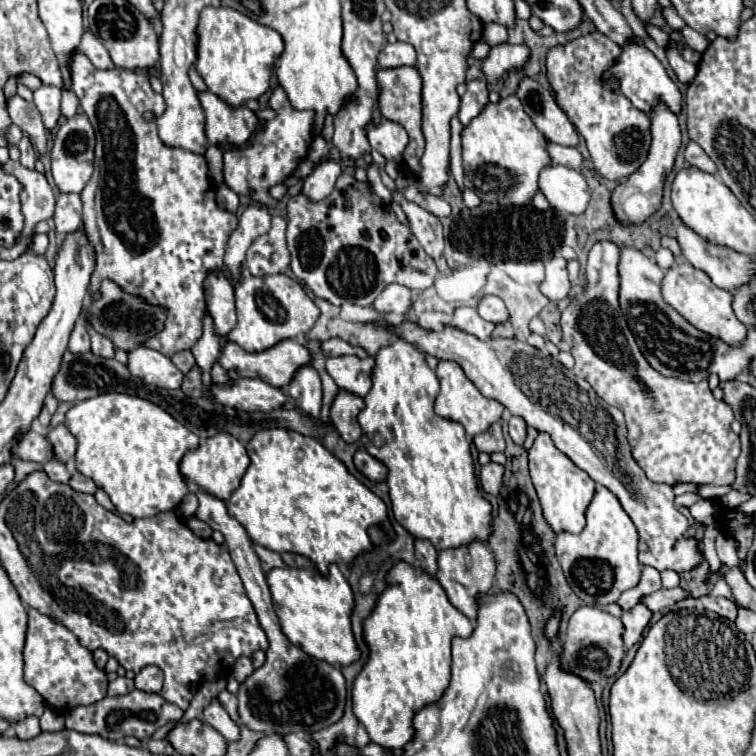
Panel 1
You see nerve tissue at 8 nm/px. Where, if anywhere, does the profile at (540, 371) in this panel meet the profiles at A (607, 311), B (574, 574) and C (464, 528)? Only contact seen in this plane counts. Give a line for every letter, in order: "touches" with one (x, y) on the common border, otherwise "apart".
A: touches (632, 453)
B: touches (628, 516)
C: touches (410, 342)

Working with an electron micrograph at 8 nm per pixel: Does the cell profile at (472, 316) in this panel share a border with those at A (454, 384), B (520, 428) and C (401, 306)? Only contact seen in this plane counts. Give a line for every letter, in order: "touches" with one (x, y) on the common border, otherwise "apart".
A: apart
B: apart
C: apart

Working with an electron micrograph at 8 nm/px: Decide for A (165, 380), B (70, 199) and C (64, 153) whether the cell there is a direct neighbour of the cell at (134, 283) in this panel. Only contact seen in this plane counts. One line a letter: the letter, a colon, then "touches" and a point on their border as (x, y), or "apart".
A: touches (157, 351)
B: touches (82, 209)
C: touches (93, 148)

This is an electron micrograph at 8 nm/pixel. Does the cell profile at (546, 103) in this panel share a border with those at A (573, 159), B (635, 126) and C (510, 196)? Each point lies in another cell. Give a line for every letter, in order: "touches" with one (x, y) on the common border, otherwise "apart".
A: touches (560, 144)
B: touches (566, 114)
C: touches (530, 117)

